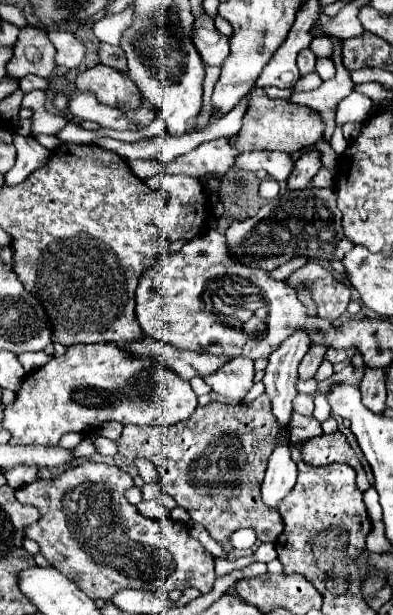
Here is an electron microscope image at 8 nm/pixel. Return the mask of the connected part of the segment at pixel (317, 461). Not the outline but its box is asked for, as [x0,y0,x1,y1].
[299,431,370,491]

